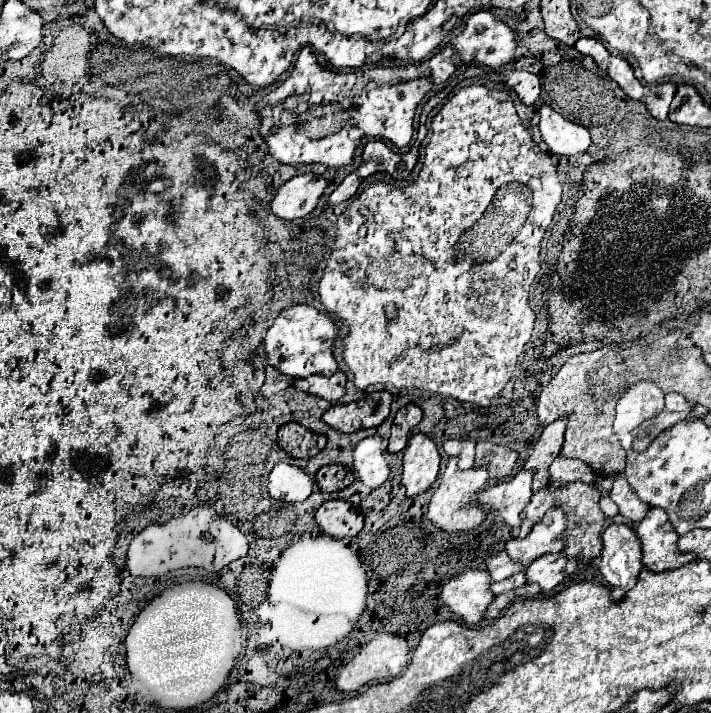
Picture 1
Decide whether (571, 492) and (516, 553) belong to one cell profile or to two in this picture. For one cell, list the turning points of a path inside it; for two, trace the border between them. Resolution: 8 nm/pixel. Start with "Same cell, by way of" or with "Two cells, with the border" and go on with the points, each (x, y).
Two cells, with the border (515, 536), (524, 539), (532, 530), (532, 527), (548, 511), (559, 508), (559, 510), (564, 512), (566, 518), (566, 528), (562, 537), (564, 542)

